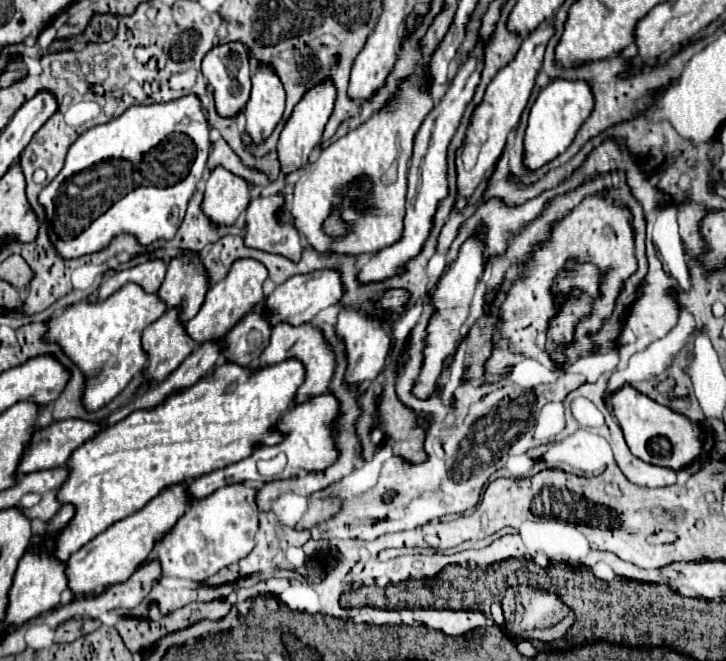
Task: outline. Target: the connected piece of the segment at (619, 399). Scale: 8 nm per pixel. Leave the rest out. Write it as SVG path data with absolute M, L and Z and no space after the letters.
M625 384L619 390L607 394L607 404L625 434L625 442L629 450L643 462L679 470L701 458L701 450L703 450L703 442L699 440L701 426L691 424L685 416L657 404L655 400L647 398L633 386Z

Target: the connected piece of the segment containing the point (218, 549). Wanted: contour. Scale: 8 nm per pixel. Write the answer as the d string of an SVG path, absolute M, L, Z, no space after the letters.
M237 482L201 498L201 502L193 500L193 506L189 506L177 526L155 546L163 574L203 582L221 568L245 558L255 546L255 534L259 528L259 508L255 496L257 488L247 482Z

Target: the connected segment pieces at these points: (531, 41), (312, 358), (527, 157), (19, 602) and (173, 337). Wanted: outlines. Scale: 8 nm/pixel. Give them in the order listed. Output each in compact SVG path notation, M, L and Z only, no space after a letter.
M547 22L541 28L533 30L533 34L523 38L523 44L517 50L517 54L513 56L513 60L495 74L495 78L491 80L491 84L485 90L483 100L475 106L471 120L469 120L469 126L467 126L467 132L465 132L465 140L455 154L457 200L471 198L477 192L479 184L483 182L485 174L499 160L503 146L505 146L505 140L507 140L507 134L517 126L517 122L519 122L519 118L527 106L527 100L529 100L529 94L533 90L537 72L539 72L541 62L543 62L543 52L545 52L547 40L551 36L553 36L553 28Z
M279 322L273 326L273 334L271 334L271 342L265 348L265 352L261 354L259 364L267 366L267 364L277 364L285 358L301 358L301 362L305 362L305 370L307 370L307 378L301 386L301 390L297 392L295 402L303 402L305 398L311 398L313 394L323 394L331 380L333 380L333 372L335 372L335 352L333 346L325 340L323 330L319 330L313 324L301 324L301 326L293 326L289 322Z
M553 80L547 88L543 88L531 106L529 122L523 138L523 164L527 170L535 172L547 162L555 160L563 154L571 142L575 140L579 128L589 118L593 110L593 94L587 82L567 82L567 80Z
M63 504L61 510L53 516L53 520L49 520L45 524L45 530L41 532L41 538L43 538L41 544L31 546L23 554L23 558L19 562L19 568L15 572L13 586L9 590L9 614L5 616L5 626L21 626L23 622L27 622L27 620L59 606L61 592L67 590L69 578L65 574L67 572L67 562L63 562L55 556L55 546L57 546L57 536L61 534L61 530L65 530L69 526L73 516L75 516L75 506L73 504Z
M169 308L157 322L145 328L143 346L149 354L147 378L161 382L195 350L197 342L185 332L179 308Z

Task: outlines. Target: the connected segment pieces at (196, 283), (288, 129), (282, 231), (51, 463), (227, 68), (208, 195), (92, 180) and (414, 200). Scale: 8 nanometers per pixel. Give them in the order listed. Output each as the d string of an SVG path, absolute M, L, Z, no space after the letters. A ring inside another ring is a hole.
M179 250L169 262L165 282L157 294L167 306L181 306L181 318L187 322L203 306L209 288L211 282L203 262L191 250Z
M323 78L321 82L313 84L305 94L303 98L299 100L299 104L295 106L291 118L287 120L281 136L279 136L279 144L277 144L277 152L279 152L279 160L281 160L281 170L285 174L305 166L305 162L309 162L309 156L313 154L313 148L321 142L323 138L323 130L325 130L325 124L333 112L333 106L335 106L335 100L337 100L337 88L333 84L331 78Z
M271 194L271 196L257 196L249 208L247 208L247 234L245 234L245 244L249 248L259 248L265 252L273 252L273 254L283 254L291 260L299 260L301 256L301 236L299 230L295 228L293 220L289 218L287 212L287 202L283 194ZM281 212L281 218L279 218Z
M61 420L49 424L33 434L29 454L21 460L21 474L65 466L71 454L101 430L103 424L91 420Z
M227 42L227 44L217 44L213 46L205 58L203 58L203 76L211 84L215 92L215 106L221 116L235 116L245 102L249 100L249 90L251 90L251 80L249 80L251 68L249 68L249 54L243 42Z
M223 166L211 170L211 176L205 184L203 212L215 224L233 224L239 214L247 208L251 198L249 182Z
M187 94L183 98L177 98L177 100L171 100L171 102L163 102L163 104L147 104L147 106L145 104L135 104L131 108L127 108L119 118L113 118L107 124L101 124L101 126L95 126L95 128L89 128L87 132L83 132L73 142L73 146L69 148L63 170L51 182L51 184L55 184L55 190L51 194L51 198L53 198L53 216L49 220L49 226L51 226L49 234L53 238L53 244L57 246L57 252L63 258L77 258L77 256L83 256L83 254L91 254L91 252L97 252L97 250L105 248L115 234L123 234L123 232L135 234L137 240L143 246L147 246L147 244L151 244L153 240L159 240L159 238L161 240L171 240L175 236L177 228L183 222L183 216L185 216L185 210L187 210L187 202L193 196L193 192L197 190L197 182L203 176L203 170L205 170L205 164L207 164L207 156L209 156L209 150L211 150L209 130L211 130L211 126L207 122L207 116L205 116L205 110L201 106L201 100L195 94Z
M477 48L457 70L455 78L449 82L449 90L443 96L443 100L439 104L435 104L435 108L427 114L427 118L423 120L417 136L415 136L415 146L413 146L413 162L409 168L409 184L407 184L407 204L405 204L405 218L403 218L403 234L401 238L391 244L385 246L377 252L371 254L361 254L357 260L359 266L359 280L361 282L377 282L377 280L385 280L393 274L403 272L403 266L409 258L413 258L415 254L419 254L429 230L431 230L431 218L435 214L437 202L441 198L447 196L447 180L445 180L445 170L447 170L447 146L459 126L459 120L463 116L465 106L471 102L475 86L479 82L483 70L483 56L481 50Z

